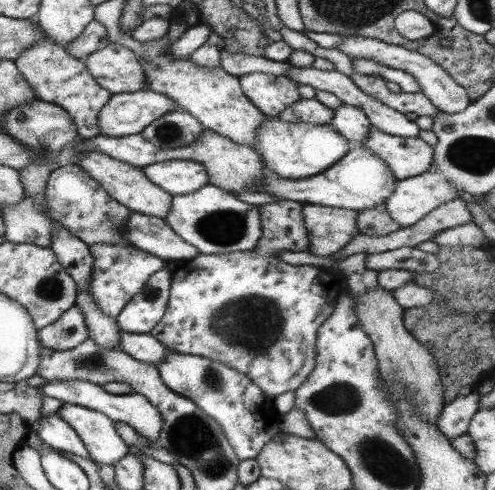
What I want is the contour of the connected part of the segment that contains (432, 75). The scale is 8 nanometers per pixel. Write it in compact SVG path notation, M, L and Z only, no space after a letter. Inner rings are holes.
M351 35L341 38L341 43L336 45L336 49L354 59L370 59L378 65L384 65L394 70L400 70L415 78L416 83L428 101L439 111L444 113L458 113L461 112L471 102L467 93L458 82L454 82L446 72L436 63L432 62L430 58L414 51L410 51L400 46L388 44L384 41L376 40L374 38L364 37L362 35Z

